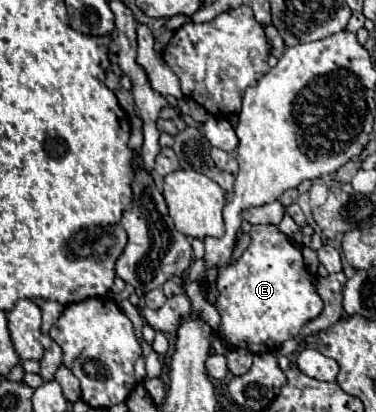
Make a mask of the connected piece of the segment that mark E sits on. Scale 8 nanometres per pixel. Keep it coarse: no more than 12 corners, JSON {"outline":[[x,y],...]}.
{"outline":[[253,226],[217,274],[215,330],[253,354],[299,334],[321,302],[301,250]]}

